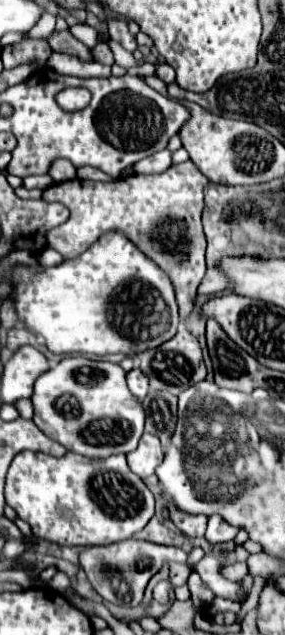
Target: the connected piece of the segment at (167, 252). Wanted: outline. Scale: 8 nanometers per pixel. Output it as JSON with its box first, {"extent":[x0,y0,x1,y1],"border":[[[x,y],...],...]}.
{"extent":[43,161,207,319],"border":[[[191,161],[171,165],[159,175],[135,173],[115,181],[71,179],[59,185],[53,183],[43,191],[43,199],[63,203],[69,209],[69,219],[49,231],[49,247],[59,251],[63,259],[75,259],[105,231],[125,231],[127,237],[169,275],[175,285],[179,315],[185,319],[195,309],[197,285],[207,271],[205,235],[201,227],[203,187],[207,183],[207,177]]]}

